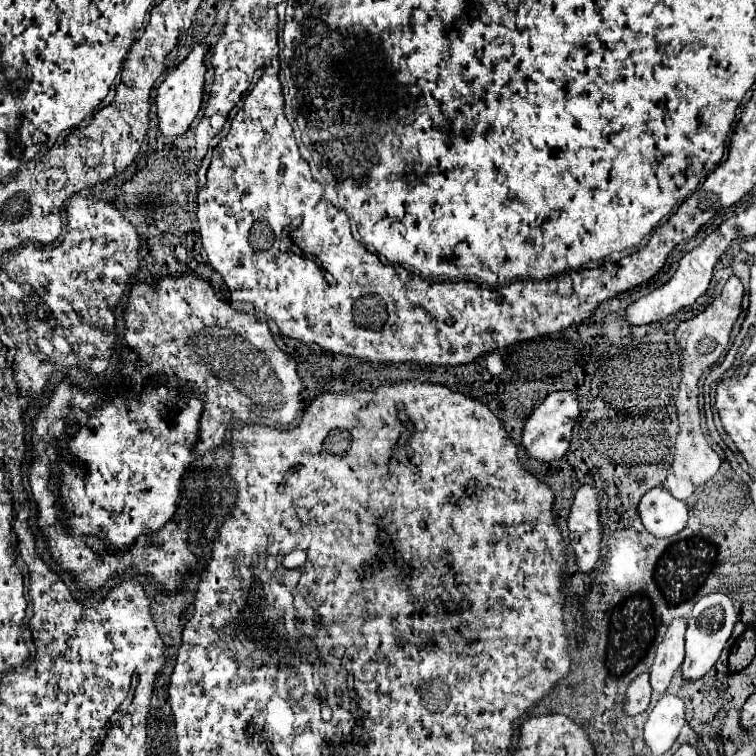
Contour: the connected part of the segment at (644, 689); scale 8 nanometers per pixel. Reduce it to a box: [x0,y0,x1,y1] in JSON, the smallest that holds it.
[624,673,652,715]

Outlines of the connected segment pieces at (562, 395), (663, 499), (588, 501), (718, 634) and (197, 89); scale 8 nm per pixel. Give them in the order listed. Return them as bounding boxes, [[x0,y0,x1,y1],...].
[[522,391,578,463],[638,487,688,537],[568,485,602,573],[680,593,736,681],[156,45,206,135]]

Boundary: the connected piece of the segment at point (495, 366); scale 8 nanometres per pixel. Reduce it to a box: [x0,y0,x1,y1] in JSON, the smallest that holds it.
[486,351,504,375]

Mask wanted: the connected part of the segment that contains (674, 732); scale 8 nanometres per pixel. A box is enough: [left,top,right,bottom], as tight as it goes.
[644,693,684,755]

